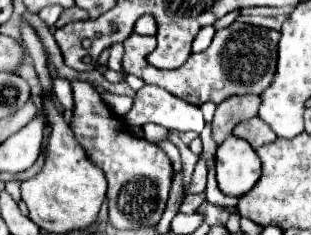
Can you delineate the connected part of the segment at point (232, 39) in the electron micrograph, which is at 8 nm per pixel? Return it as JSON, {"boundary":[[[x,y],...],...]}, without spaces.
{"boundary":[[[234,22],[230,28],[218,30],[212,44],[200,54],[192,54],[184,66],[174,70],[160,70],[146,62],[146,49],[155,49],[156,37],[133,33],[124,40],[126,54],[122,58],[122,68],[126,74],[134,74],[146,84],[160,86],[196,106],[208,100],[220,104],[234,94],[260,94],[272,82],[272,76],[276,72],[278,40],[280,32],[276,30]]]}

